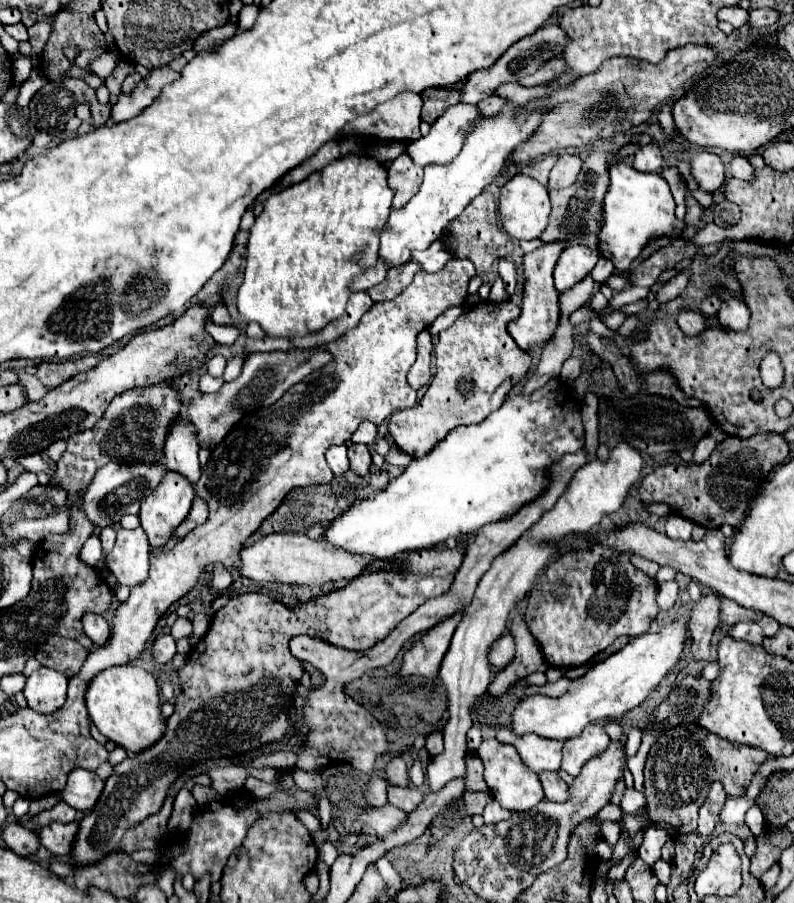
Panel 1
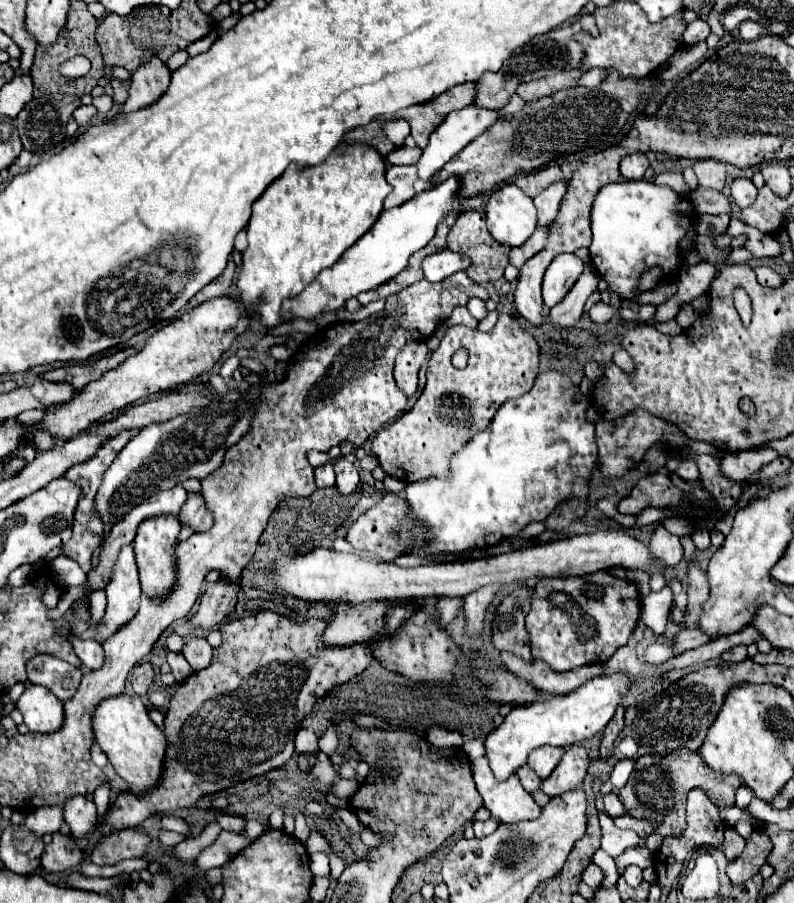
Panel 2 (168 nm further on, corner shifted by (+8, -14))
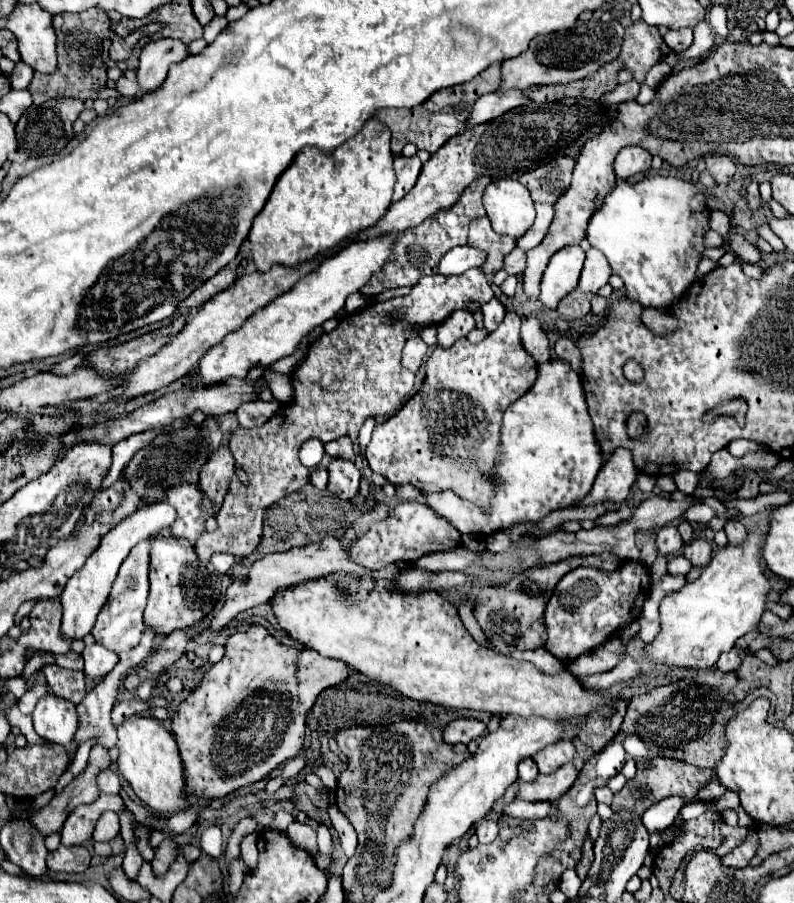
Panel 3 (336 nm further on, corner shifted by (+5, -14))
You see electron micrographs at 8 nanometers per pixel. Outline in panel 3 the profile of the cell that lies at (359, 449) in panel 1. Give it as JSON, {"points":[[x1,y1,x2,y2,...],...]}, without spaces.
{"points":[[332,460,328,464,328,492,336,494,342,500,352,500,358,494,360,472,350,460]]}

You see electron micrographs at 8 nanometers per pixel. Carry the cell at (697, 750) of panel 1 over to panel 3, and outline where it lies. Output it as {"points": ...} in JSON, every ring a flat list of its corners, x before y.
{"points":[[652,758,646,762,638,762,636,776,626,782,626,786,614,794,614,800,610,808,614,812,618,810,630,810,634,814,644,814,652,804,668,798,668,796,686,796,690,802,712,802,718,800,726,792,724,786,718,784,718,778,714,770,704,770,694,764,686,764,682,760,674,758]]}

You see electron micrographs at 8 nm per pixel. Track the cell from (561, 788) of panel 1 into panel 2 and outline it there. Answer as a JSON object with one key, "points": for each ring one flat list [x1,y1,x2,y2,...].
{"points":[[521,766,521,768,517,770,517,776,519,776,519,780,521,780,521,786,523,786,529,794,541,790,541,780,537,778,537,774,535,774,529,766]]}

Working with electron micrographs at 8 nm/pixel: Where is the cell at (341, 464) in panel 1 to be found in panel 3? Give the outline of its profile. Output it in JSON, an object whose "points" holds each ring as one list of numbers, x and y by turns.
{"points":[[316,466,316,468,312,470,312,474,310,474,310,484,314,484,314,486,320,488,320,490,324,490,324,488,326,488,326,482,328,482,328,472,326,472,326,468]]}

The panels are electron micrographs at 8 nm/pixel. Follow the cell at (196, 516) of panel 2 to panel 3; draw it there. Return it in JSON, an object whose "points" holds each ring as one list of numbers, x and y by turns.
{"points":[[224,440,220,444,220,448,214,454,210,454,208,462,202,466,202,472,200,472,198,486,202,488,202,492,206,492,208,498,212,498,216,510,220,510,222,500,228,492,230,480,234,476,234,462,232,460,234,458,228,448,228,440]]}

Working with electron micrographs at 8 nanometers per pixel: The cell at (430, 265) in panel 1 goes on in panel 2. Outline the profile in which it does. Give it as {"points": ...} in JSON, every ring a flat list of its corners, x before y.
{"points":[[445,248,441,252,425,256,423,262,421,262,421,268,423,268,425,280,441,282,441,280,445,280,451,274,455,274,459,270,465,270,469,264,471,264,471,260,467,256,451,252,451,250]]}

